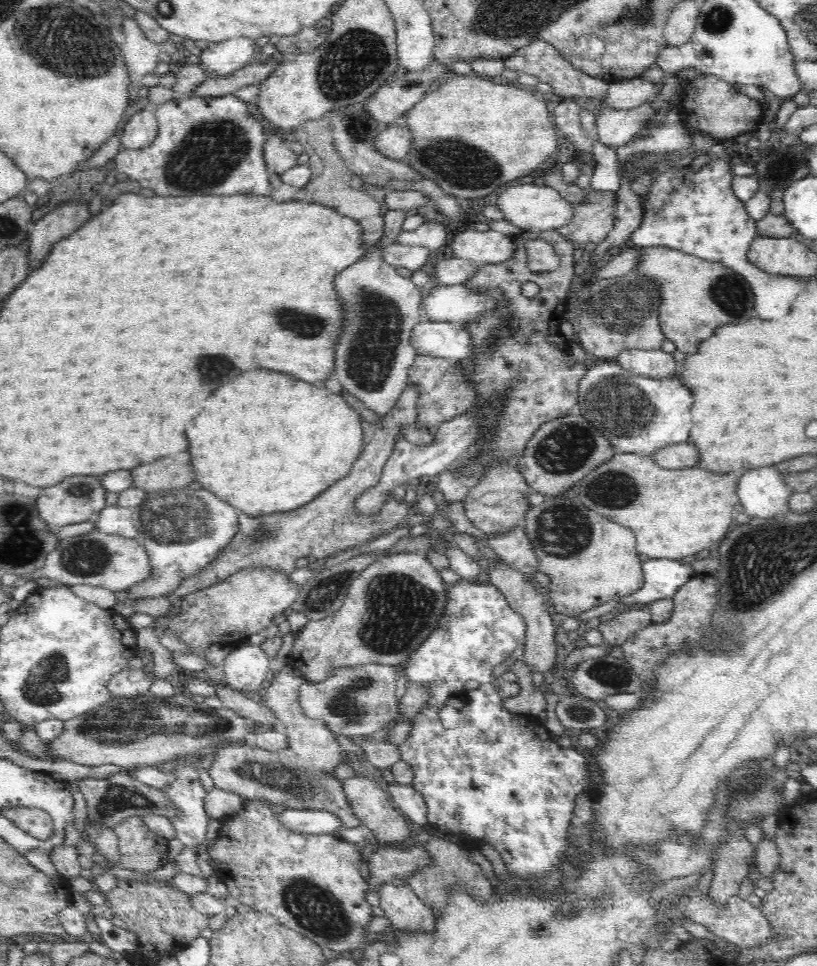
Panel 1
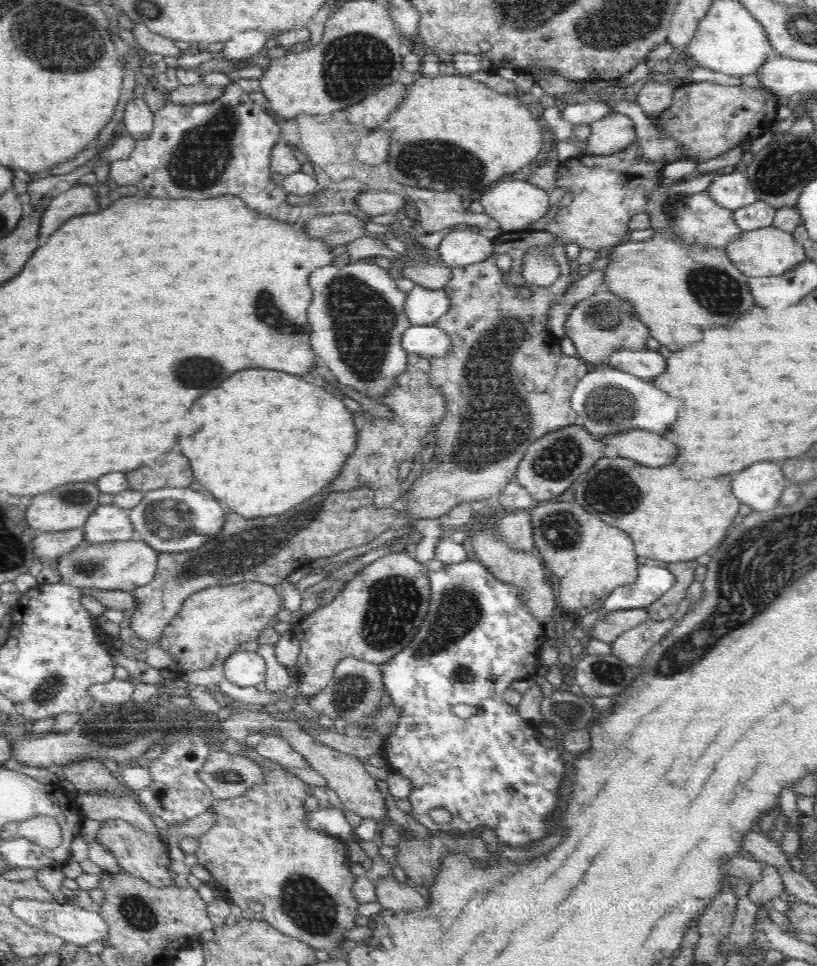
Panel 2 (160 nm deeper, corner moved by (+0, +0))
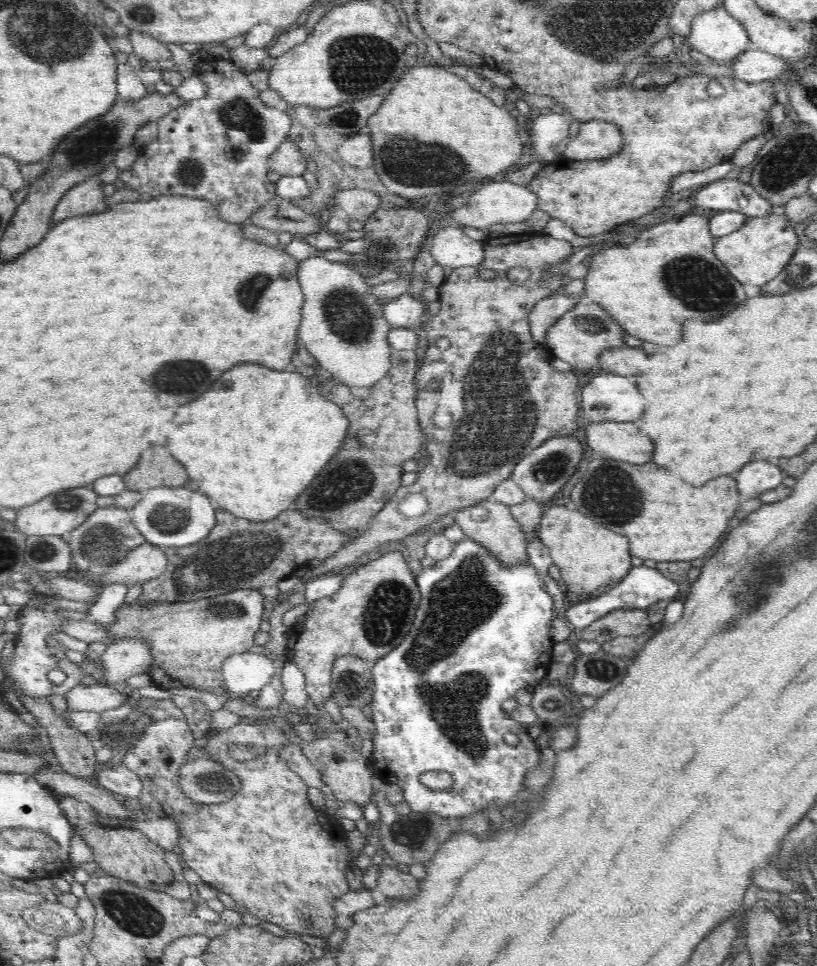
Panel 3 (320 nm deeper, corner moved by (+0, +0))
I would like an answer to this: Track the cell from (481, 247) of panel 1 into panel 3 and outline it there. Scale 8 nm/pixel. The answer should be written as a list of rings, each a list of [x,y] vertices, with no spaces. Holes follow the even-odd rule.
[[[462,227],[437,228],[432,235],[430,256],[440,266],[455,269],[461,266],[475,266],[483,261],[483,241],[468,237]]]

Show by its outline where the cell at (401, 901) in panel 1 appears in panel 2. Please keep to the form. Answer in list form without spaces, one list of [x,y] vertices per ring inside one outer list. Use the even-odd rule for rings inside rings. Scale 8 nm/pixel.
[[[392,876],[380,878],[375,886],[375,899],[381,906],[389,912],[406,910],[424,910],[428,903],[416,892],[415,888],[410,888],[405,883],[398,882]]]

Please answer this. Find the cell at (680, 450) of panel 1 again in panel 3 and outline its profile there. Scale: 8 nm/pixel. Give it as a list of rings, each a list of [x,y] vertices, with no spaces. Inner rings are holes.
[[[628,422],[588,423],[584,430],[586,444],[590,446],[590,450],[602,456],[624,460],[630,464],[644,464],[652,460],[654,452],[652,440]]]

